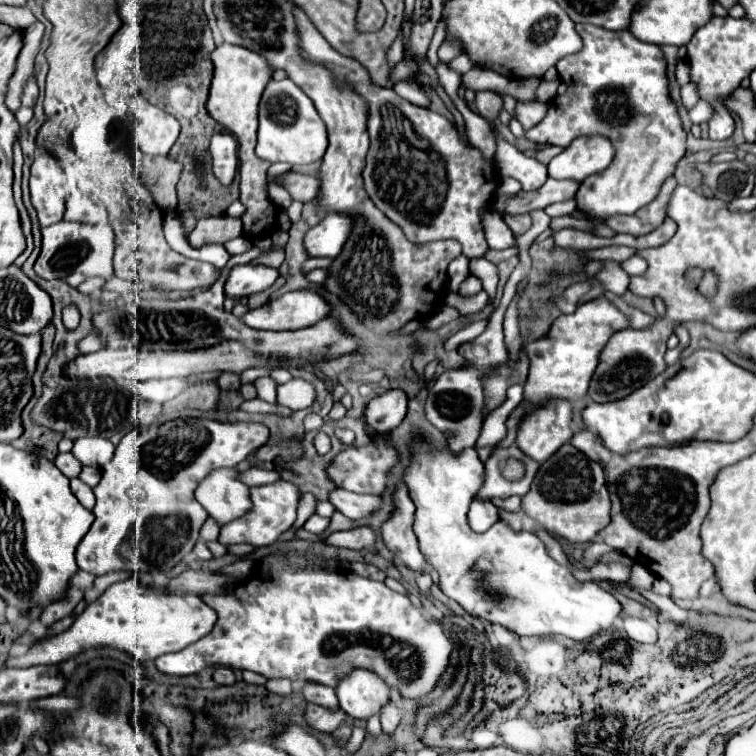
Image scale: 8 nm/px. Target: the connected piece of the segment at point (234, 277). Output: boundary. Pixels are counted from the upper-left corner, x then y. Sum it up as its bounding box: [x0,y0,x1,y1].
[225,264,279,300]

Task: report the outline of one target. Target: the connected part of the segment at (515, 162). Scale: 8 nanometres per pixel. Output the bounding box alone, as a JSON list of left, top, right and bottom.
[495,136,547,192]

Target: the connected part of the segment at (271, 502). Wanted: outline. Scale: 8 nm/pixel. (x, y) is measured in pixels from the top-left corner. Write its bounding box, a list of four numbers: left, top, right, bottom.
[219,480,299,546]

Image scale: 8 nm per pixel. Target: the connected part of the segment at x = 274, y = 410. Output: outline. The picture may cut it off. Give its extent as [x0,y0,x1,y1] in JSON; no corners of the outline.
[240,397,293,416]

